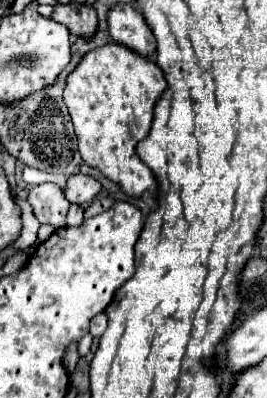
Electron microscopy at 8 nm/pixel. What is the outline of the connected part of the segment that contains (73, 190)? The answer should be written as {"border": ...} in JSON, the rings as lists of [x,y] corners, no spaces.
{"border":[[[76,174],[68,178],[68,184],[64,186],[64,196],[70,204],[88,206],[96,196],[100,194],[100,182],[96,182],[92,176]]]}

